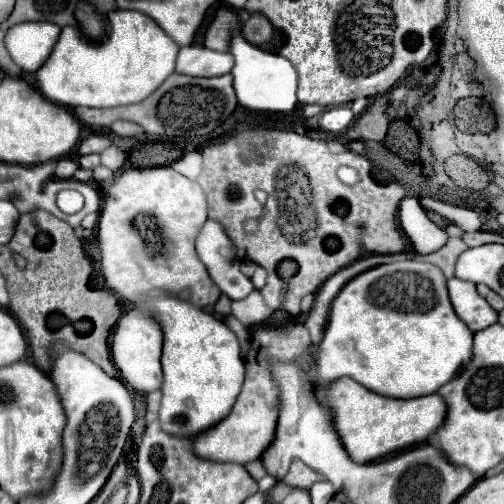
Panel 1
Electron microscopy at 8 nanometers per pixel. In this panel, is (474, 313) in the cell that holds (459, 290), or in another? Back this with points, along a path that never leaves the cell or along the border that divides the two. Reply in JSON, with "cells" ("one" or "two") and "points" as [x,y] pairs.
{"cells":"one","points":[[471,313]]}

